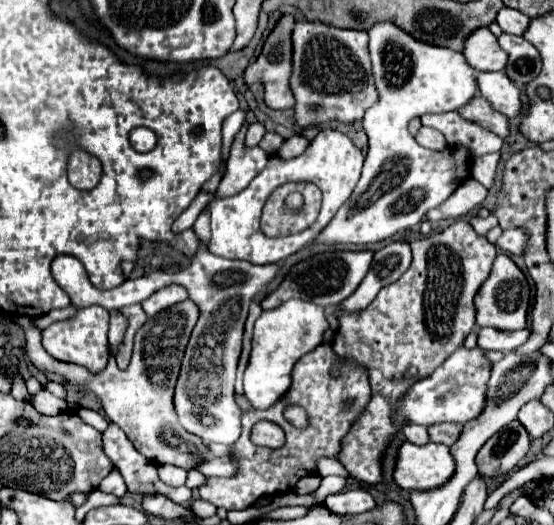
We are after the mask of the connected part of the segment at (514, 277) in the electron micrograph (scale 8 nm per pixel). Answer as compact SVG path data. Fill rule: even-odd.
M500 254L492 266L490 276L474 298L476 324L498 330L522 330L526 328L526 304L530 304L530 284L526 282L526 276L506 254Z

